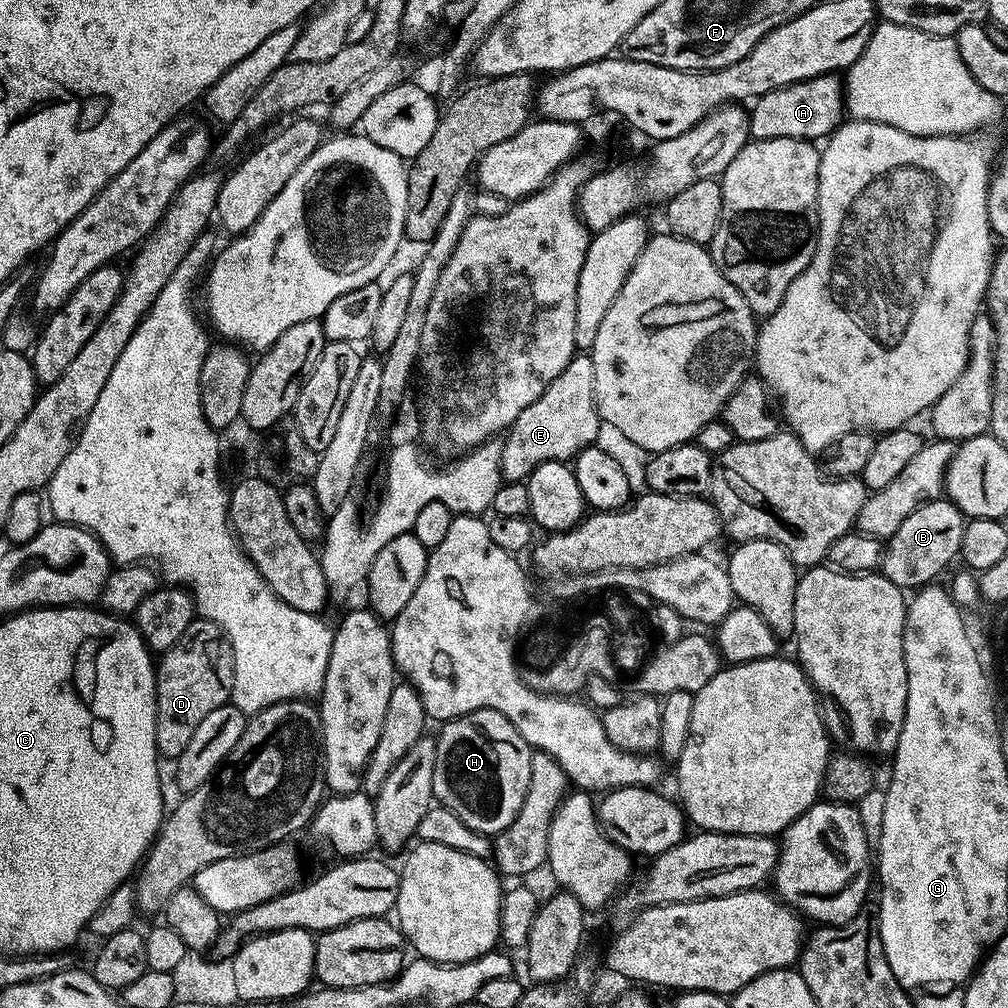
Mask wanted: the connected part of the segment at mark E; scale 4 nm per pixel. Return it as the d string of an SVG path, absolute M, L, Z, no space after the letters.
M577 354L546 386L546 390L538 398L538 402L530 402L522 414L507 429L503 437L501 477L505 481L527 481L531 472L542 462L559 460L571 461L584 448L593 447L597 443L596 435L602 429L602 421L594 402L594 362L591 355Z

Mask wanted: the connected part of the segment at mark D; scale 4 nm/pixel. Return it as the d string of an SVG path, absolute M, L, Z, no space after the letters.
M193 619L182 638L159 657L154 672L154 748L161 757L179 758L210 710L229 703L234 687L232 643L213 620Z

